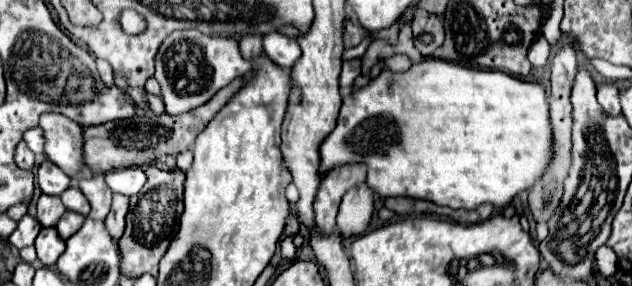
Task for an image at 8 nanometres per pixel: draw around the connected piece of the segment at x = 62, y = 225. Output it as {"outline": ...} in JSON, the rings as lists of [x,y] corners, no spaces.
{"outline":[[[66,211],[64,215],[62,215],[62,219],[58,221],[58,225],[56,225],[56,229],[58,229],[58,235],[62,237],[62,239],[68,239],[70,235],[74,235],[80,227],[82,227],[82,223],[84,223],[84,215],[80,215],[80,213],[72,213],[72,211]]]}

